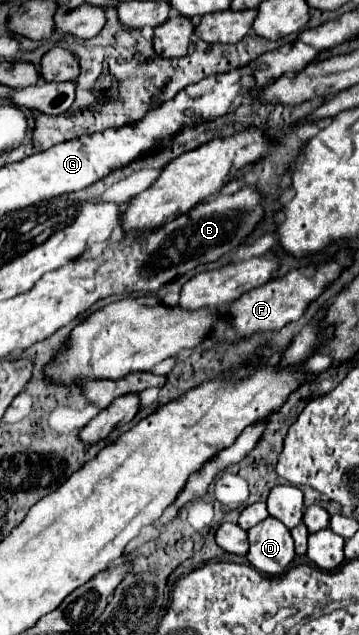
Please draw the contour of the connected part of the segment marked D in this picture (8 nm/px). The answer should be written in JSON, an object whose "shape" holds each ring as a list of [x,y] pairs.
{"shape":[[[272,516],[250,528],[248,540],[248,560],[264,574],[282,574],[296,556],[290,530]]]}

